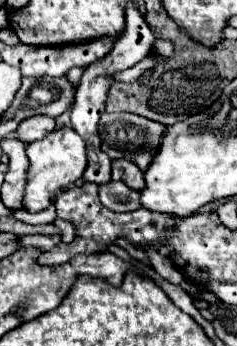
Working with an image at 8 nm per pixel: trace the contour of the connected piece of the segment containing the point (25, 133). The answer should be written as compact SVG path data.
M39 114L39 116L23 120L17 128L17 134L23 142L35 142L35 140L41 140L43 136L47 136L53 130L55 130L55 118Z

